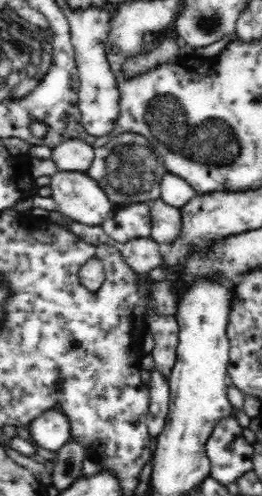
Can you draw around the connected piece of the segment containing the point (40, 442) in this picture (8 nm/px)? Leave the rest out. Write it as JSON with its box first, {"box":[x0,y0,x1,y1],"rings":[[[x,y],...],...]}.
{"box":[29,408,71,457],"rings":[[[60,408],[48,409],[42,412],[29,424],[33,443],[41,452],[52,457],[71,439],[71,423],[68,416]]]}

